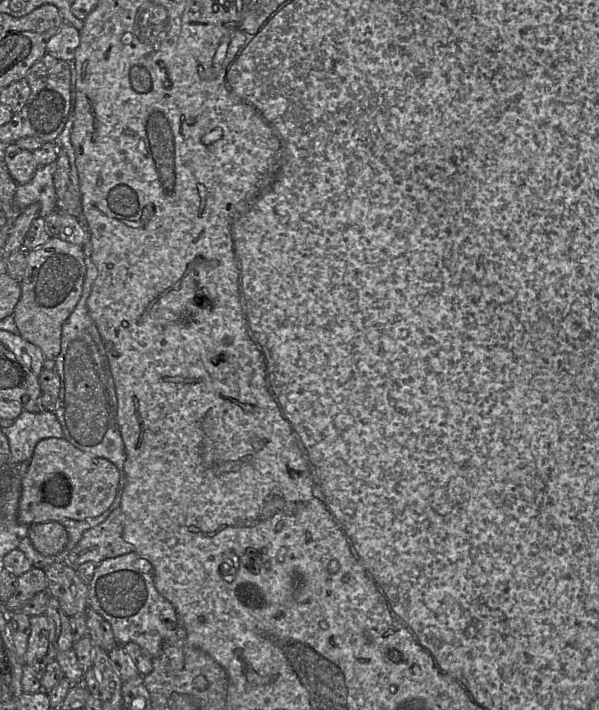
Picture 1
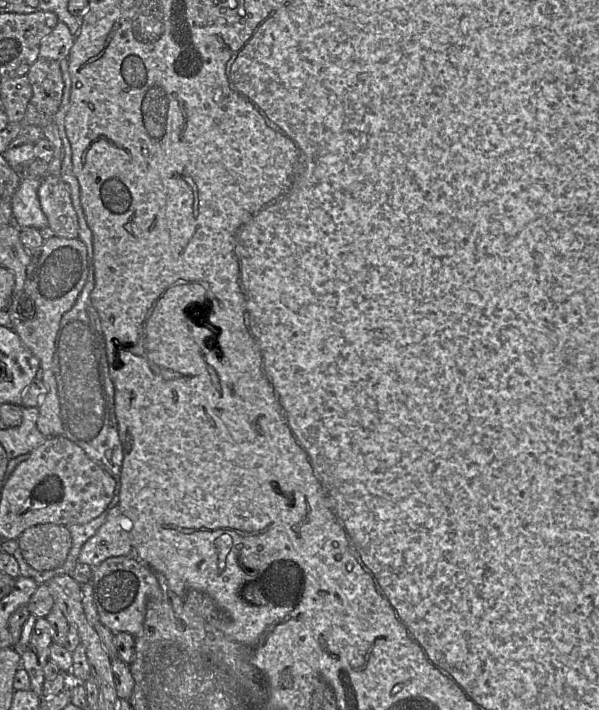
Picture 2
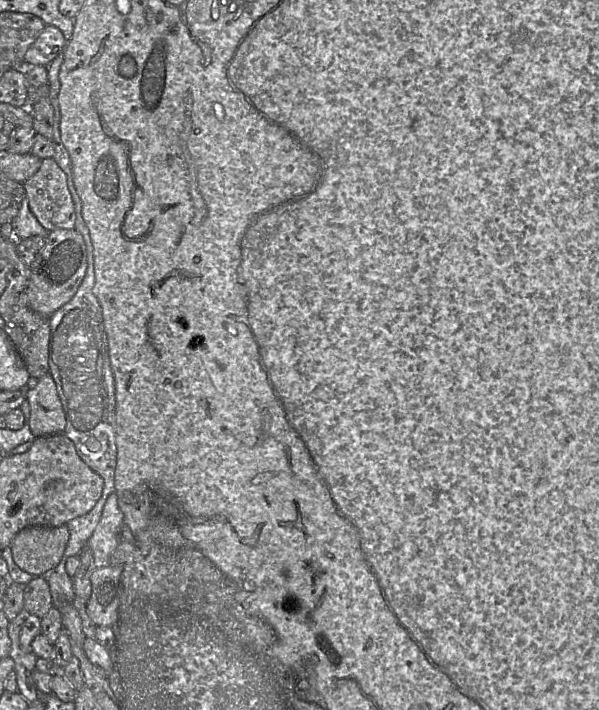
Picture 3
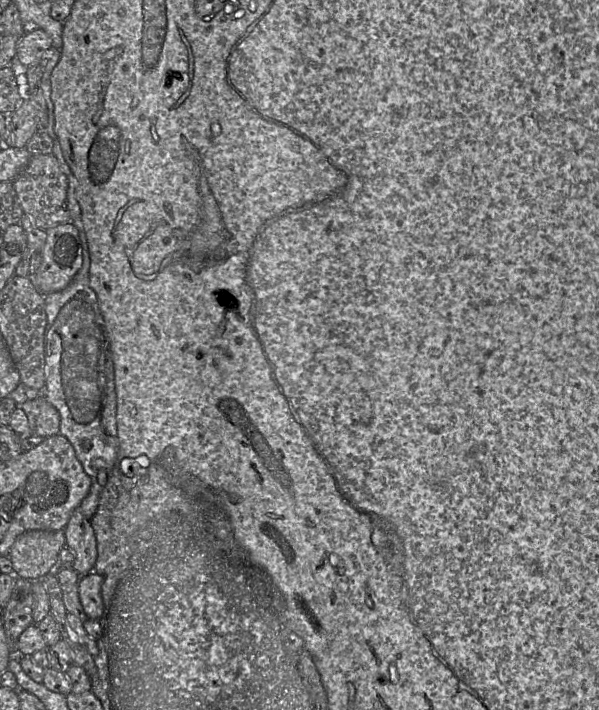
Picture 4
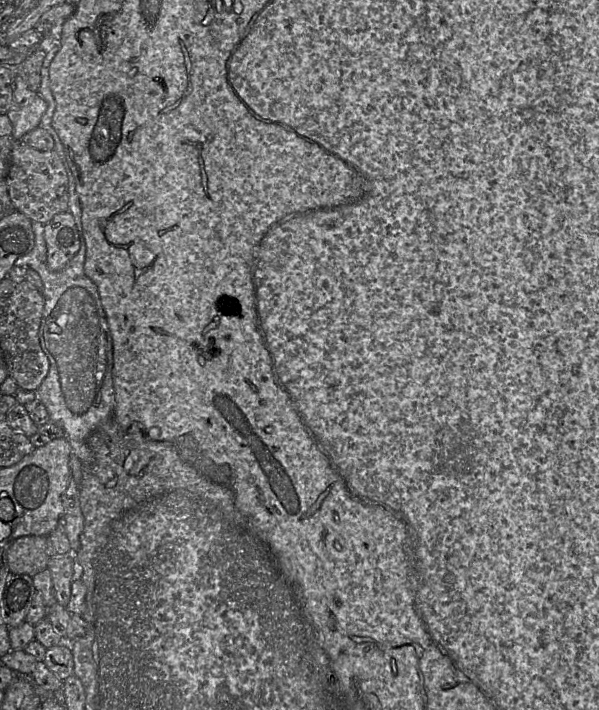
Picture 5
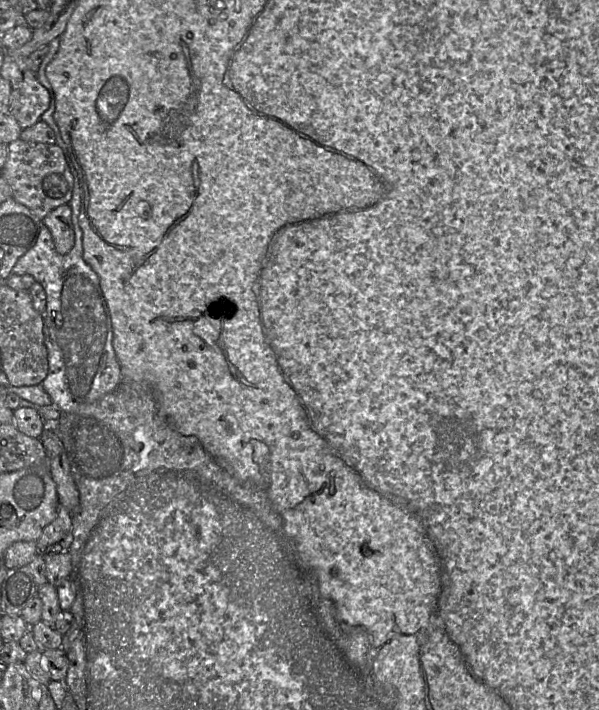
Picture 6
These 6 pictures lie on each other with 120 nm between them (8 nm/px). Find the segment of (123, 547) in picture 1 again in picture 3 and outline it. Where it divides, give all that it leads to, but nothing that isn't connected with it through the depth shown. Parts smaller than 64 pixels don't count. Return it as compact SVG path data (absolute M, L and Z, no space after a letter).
M116 492L111 493L104 505L101 519L87 543L97 567L108 565L119 544L124 524L124 514L118 504L118 495Z

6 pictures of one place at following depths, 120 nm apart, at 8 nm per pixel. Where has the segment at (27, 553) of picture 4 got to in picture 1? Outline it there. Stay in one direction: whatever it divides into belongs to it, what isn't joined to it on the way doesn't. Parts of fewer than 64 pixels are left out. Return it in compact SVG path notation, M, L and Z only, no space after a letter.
M57 521L37 523L29 527L27 537L33 547L44 556L61 552L67 544L68 533Z

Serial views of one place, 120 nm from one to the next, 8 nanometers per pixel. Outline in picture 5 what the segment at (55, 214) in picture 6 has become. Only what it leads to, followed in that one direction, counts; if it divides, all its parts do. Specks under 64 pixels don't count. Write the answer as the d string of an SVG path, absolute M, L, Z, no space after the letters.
M71 212L56 214L44 231L47 247L47 266L59 272L66 267L80 249L80 237Z

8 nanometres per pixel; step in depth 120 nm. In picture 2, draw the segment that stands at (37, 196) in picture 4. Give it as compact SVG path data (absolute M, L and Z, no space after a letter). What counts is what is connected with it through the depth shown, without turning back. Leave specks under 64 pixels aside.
M46 175L38 188L41 208L55 236L79 238L79 224L70 188L60 176Z

